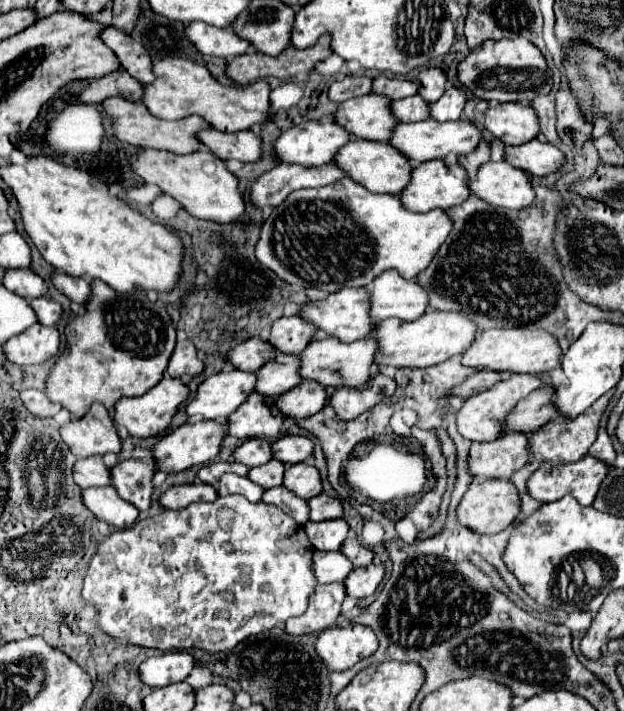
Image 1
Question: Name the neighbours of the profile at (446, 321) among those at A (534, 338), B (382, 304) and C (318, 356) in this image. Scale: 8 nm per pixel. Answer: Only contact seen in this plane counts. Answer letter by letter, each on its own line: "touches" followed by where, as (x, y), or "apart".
A: touches (470, 344)
B: touches (400, 318)
C: touches (375, 351)

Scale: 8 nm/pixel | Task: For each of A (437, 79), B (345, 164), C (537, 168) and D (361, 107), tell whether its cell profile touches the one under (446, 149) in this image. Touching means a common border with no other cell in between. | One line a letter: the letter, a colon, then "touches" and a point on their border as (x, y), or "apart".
A: apart
B: touches (400, 153)
C: apart
D: touches (391, 132)

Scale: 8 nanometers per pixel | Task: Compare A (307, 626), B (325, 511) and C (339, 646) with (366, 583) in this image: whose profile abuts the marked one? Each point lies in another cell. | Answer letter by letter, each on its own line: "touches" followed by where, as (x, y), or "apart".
A: touches (344, 589)
B: apart
C: apart

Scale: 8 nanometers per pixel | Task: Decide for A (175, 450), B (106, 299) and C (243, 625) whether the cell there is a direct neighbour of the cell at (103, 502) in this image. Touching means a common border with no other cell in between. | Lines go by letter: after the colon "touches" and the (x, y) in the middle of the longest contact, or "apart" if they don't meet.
A: apart
B: apart
C: touches (126, 527)

